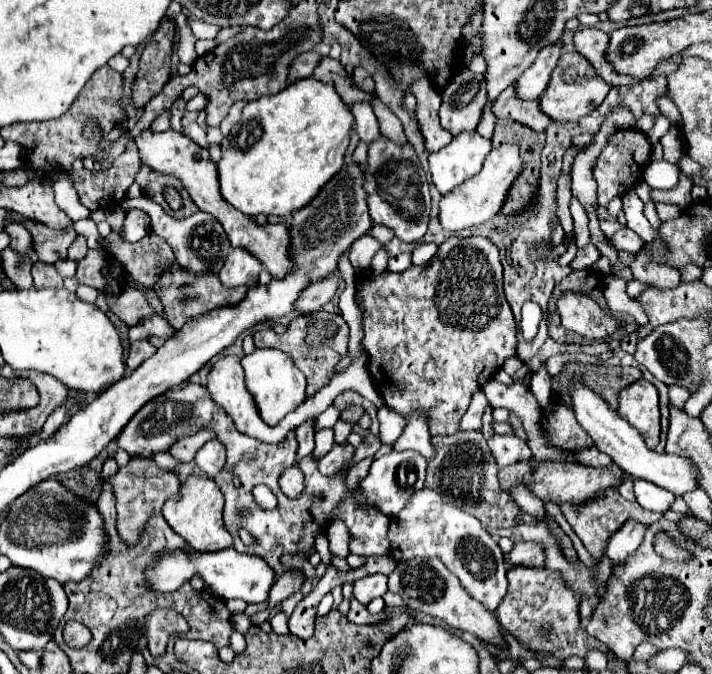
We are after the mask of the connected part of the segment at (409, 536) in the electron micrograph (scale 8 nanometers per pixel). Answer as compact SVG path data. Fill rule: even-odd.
M417 490L396 518L391 518L387 536L391 542L389 552L397 562L409 560L411 556L439 556L447 570L459 578L463 588L489 612L495 612L501 604L507 592L507 568L501 548L473 514L447 506L435 490Z

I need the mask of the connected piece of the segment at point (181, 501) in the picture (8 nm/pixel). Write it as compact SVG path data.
M195 474L187 476L177 496L171 496L163 504L163 516L167 524L179 536L183 536L183 540L197 552L211 552L211 550L215 552L229 548L233 544L231 534L223 526L223 494L211 478L201 478Z

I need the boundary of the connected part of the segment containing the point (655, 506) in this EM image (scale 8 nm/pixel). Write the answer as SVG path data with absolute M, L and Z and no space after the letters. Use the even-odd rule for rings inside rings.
M635 480L635 498L637 502L653 512L665 512L671 508L675 496L651 482L645 480Z

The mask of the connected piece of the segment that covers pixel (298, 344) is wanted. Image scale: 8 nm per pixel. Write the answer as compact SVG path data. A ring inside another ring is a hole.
M319 310L319 312L305 314L305 316L299 316L297 320L293 320L285 334L275 334L271 328L263 328L263 330L257 330L253 334L253 338L255 338L257 348L275 346L275 348L287 352L295 360L295 366L307 376L307 398L309 398L317 390L321 390L323 386L329 384L329 380L335 374L335 366L339 364L339 360L343 360L347 356L349 326L341 314Z

